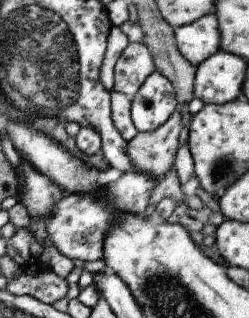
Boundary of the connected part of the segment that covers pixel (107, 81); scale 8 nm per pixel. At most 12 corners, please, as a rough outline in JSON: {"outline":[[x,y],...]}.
{"outline":[[112,26],[100,72],[110,93],[115,69],[128,45],[128,35]]}

